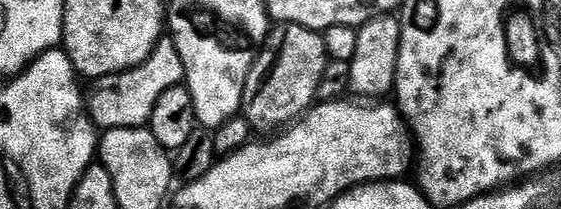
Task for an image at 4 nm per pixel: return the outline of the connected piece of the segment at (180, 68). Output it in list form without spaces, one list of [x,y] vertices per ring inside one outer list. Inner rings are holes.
[[[164,35],[140,65],[124,73],[105,75],[94,82],[95,90],[89,93],[91,118],[103,131],[117,127],[146,126],[153,115],[153,107],[157,107],[157,99],[161,99],[167,89],[183,85],[184,75],[185,67],[181,63],[181,55],[177,55],[175,42],[170,36]]]

